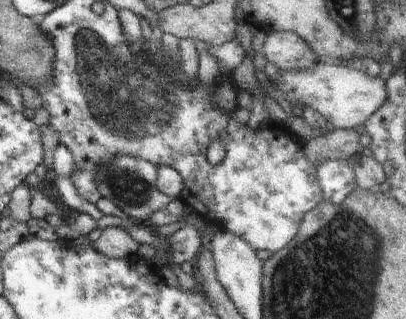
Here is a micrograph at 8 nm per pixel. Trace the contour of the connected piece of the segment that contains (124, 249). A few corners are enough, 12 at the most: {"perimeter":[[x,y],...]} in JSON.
{"perimeter":[[110,226],[94,247],[107,257],[135,258],[140,245],[127,229]]}

